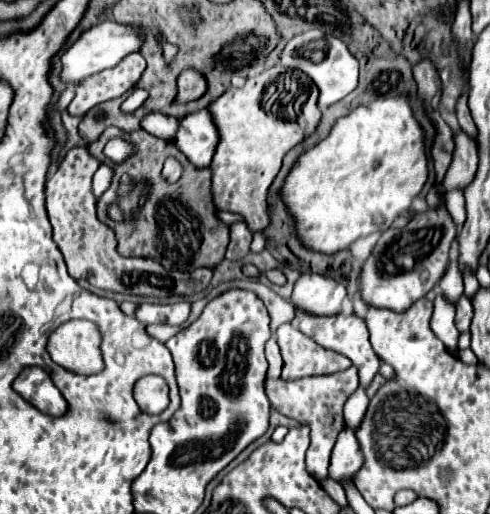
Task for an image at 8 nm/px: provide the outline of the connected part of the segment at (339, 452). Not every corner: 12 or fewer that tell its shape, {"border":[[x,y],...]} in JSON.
{"border":[[344,427],[332,451],[330,477],[352,479],[362,453]]}

